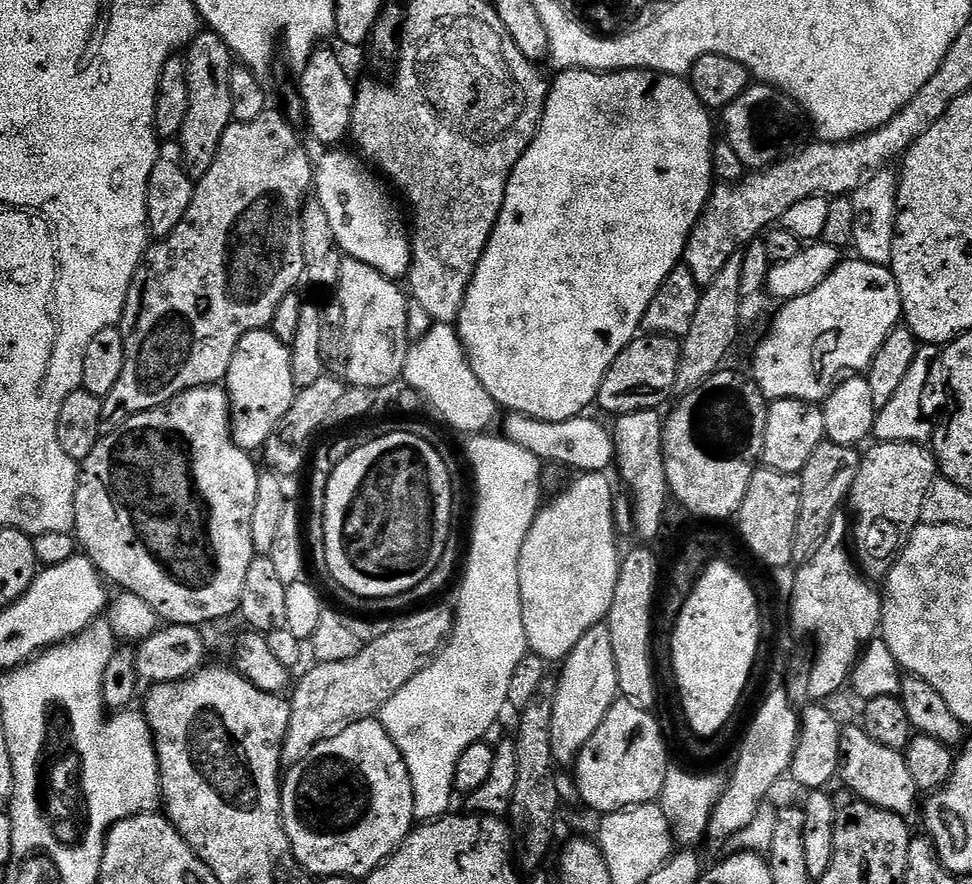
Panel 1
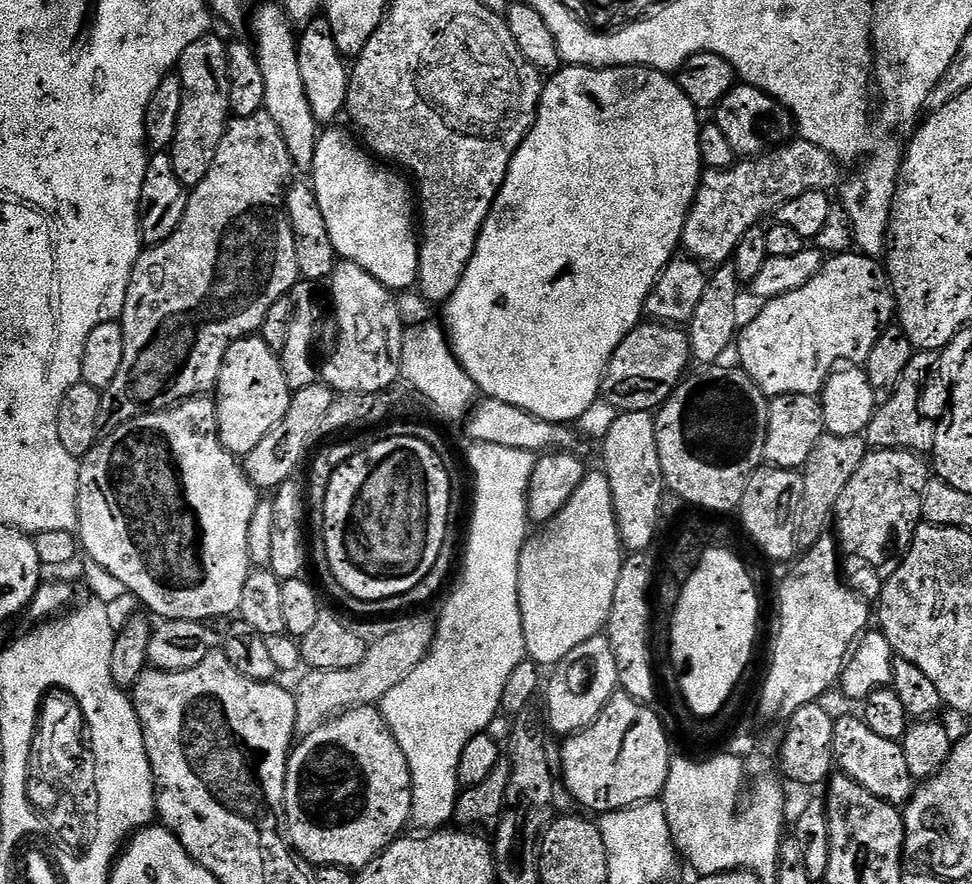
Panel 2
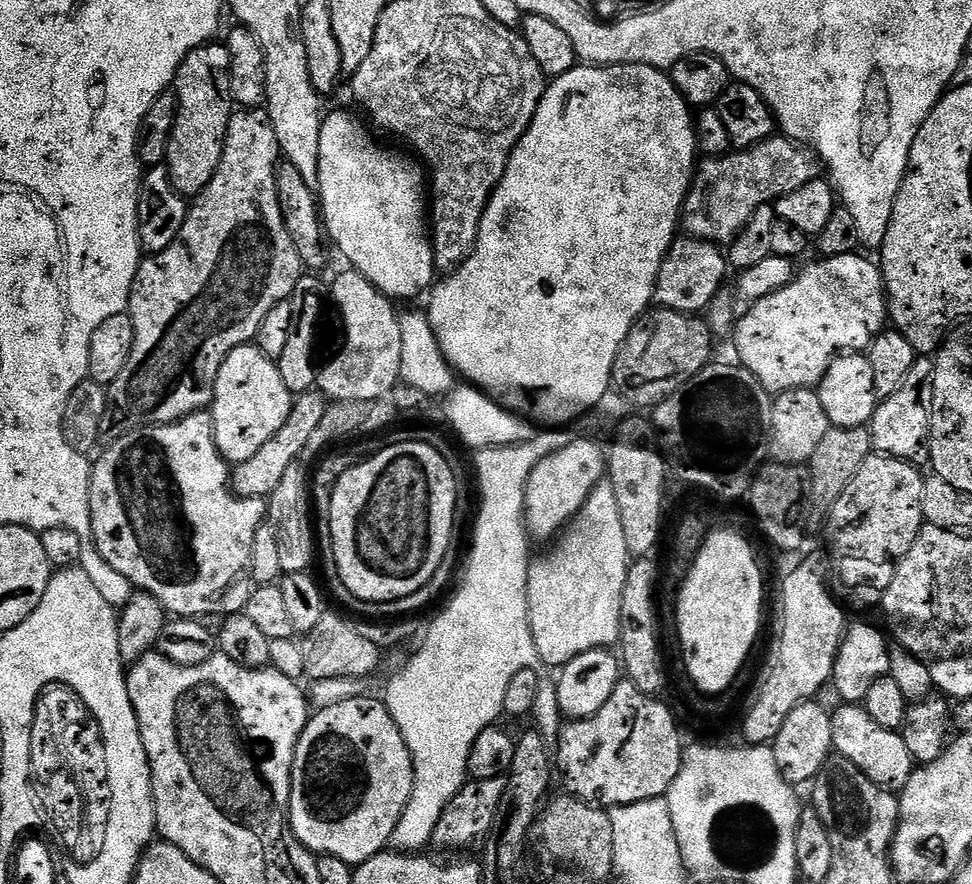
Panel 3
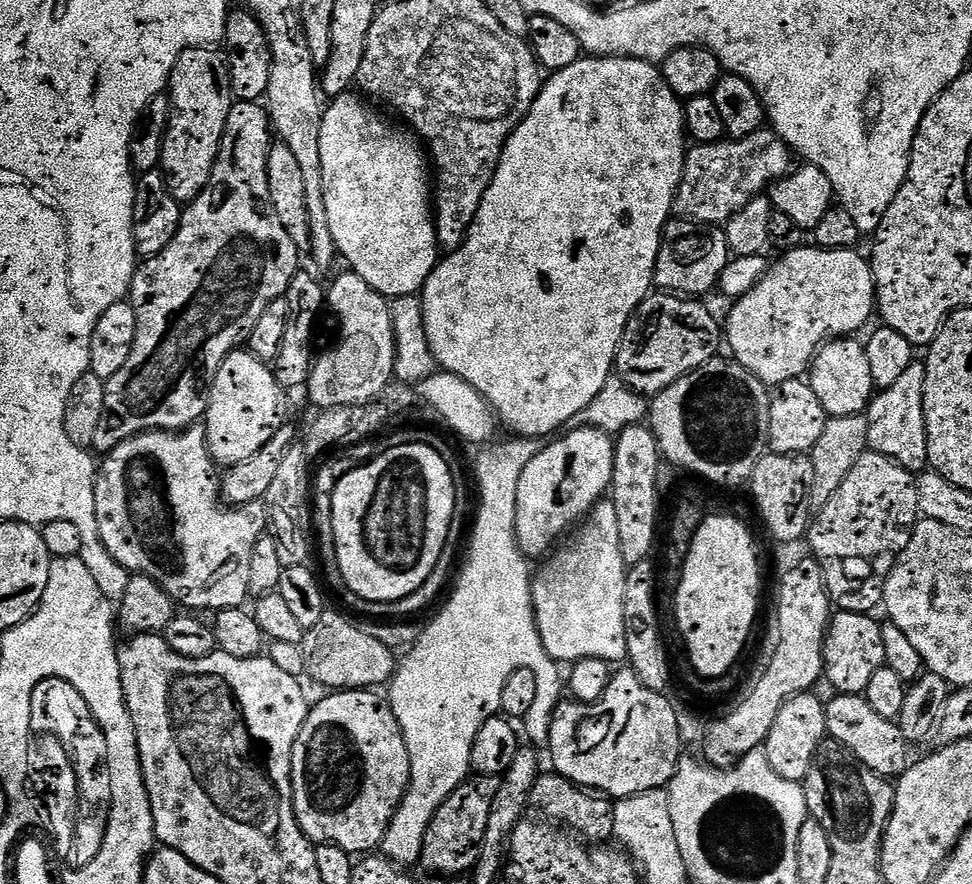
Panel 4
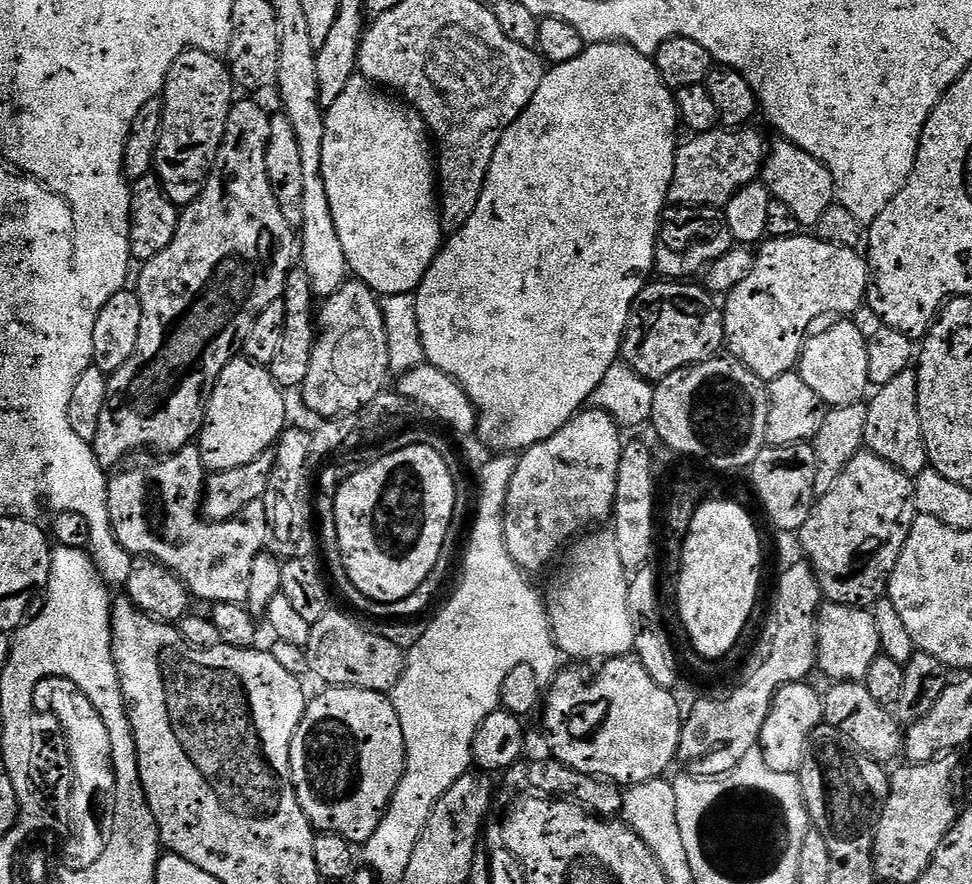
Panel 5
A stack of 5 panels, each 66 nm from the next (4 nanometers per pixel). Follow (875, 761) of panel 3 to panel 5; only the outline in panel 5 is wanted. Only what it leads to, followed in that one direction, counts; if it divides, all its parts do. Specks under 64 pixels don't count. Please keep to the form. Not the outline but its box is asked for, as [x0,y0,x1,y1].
[824,680,904,762]

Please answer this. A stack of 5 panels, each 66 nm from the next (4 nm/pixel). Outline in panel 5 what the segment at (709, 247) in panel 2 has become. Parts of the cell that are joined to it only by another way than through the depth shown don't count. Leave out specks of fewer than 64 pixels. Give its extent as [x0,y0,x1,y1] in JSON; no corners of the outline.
[669,126,766,208]

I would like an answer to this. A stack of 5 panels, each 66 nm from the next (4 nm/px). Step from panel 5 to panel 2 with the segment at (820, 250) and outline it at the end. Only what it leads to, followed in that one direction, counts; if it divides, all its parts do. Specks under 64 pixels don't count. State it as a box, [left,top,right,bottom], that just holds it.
[739,250,896,398]

